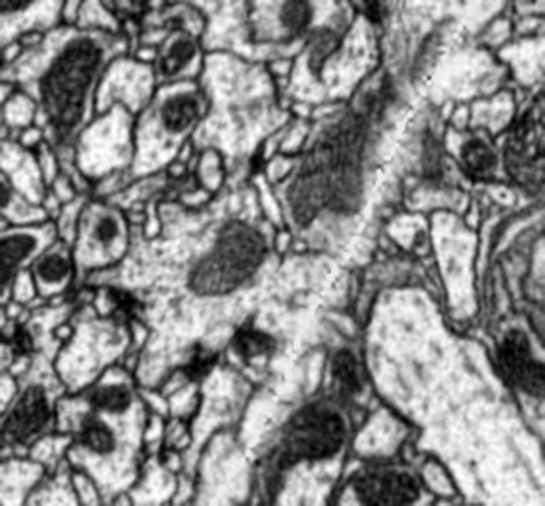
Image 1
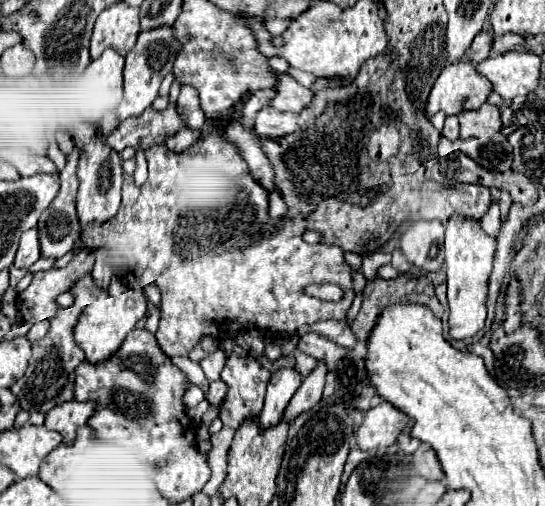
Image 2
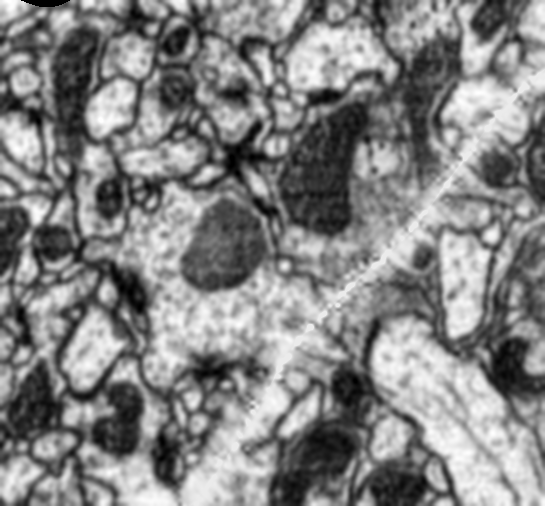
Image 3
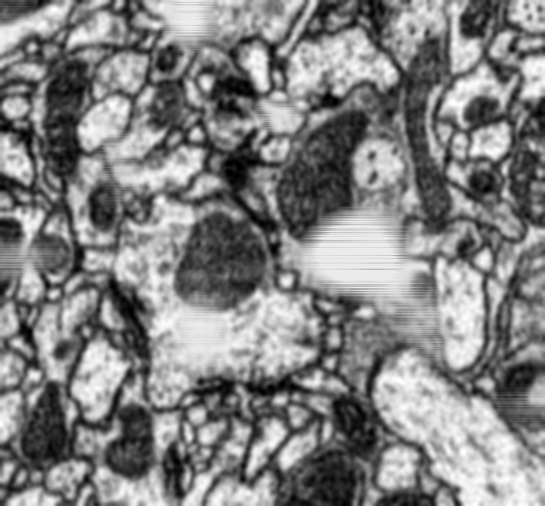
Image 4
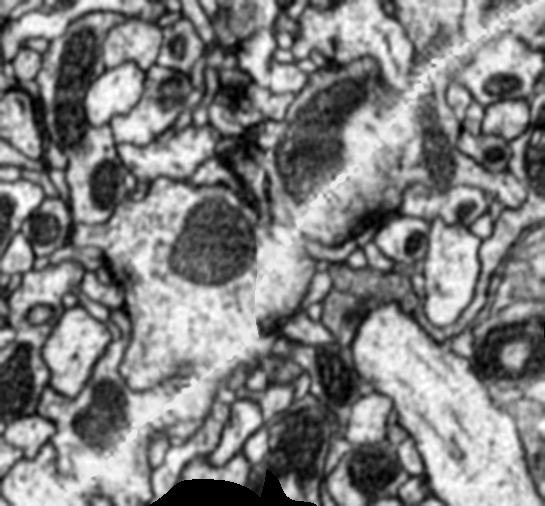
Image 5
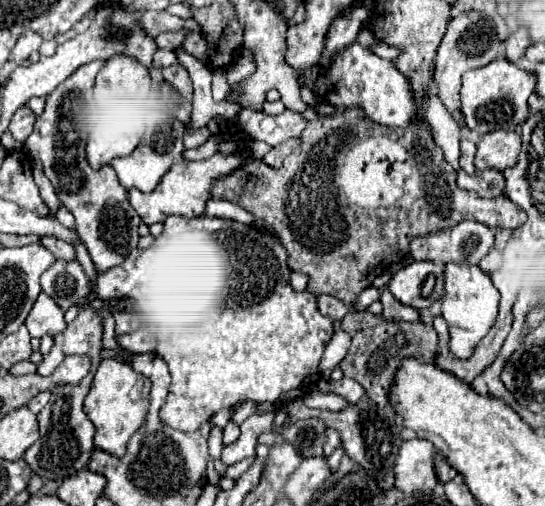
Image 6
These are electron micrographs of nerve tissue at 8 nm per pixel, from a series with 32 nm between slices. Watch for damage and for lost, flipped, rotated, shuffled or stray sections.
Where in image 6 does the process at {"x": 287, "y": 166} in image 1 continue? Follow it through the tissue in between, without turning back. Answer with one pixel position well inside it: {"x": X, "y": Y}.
{"x": 275, "y": 156}

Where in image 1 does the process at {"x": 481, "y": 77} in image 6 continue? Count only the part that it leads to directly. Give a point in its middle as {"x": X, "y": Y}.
{"x": 469, "y": 74}

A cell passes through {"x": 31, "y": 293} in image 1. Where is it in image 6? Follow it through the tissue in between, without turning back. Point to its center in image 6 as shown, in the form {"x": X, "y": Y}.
{"x": 46, "y": 319}

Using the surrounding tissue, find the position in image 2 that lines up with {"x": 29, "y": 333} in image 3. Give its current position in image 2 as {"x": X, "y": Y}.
{"x": 24, "y": 318}

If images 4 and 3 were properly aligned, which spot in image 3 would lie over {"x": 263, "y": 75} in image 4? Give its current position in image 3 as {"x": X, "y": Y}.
{"x": 266, "y": 69}

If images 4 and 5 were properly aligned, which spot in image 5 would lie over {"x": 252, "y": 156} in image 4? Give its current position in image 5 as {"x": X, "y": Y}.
{"x": 252, "y": 148}

